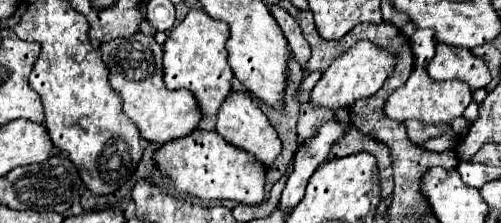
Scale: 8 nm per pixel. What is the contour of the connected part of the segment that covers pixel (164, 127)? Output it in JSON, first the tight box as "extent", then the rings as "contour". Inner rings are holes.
{"extent":[99,33,201,143],"contour":[[[135,33],[127,39],[113,39],[99,45],[101,57],[111,71],[111,87],[123,97],[125,115],[139,127],[141,137],[151,143],[167,143],[189,135],[201,121],[201,109],[189,89],[171,91],[163,83],[163,47],[153,37]]]}

